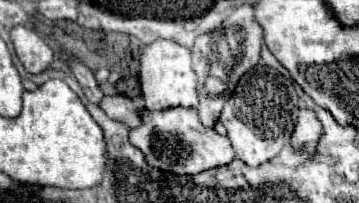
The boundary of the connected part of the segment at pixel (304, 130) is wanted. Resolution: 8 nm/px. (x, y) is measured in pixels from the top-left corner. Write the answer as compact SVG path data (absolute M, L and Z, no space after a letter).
M300 107L298 109L298 123L296 123L294 133L290 137L290 145L294 149L308 153L308 155L316 155L316 145L318 145L322 133L324 133L324 129L322 129L322 123L318 121L316 113L306 107Z

